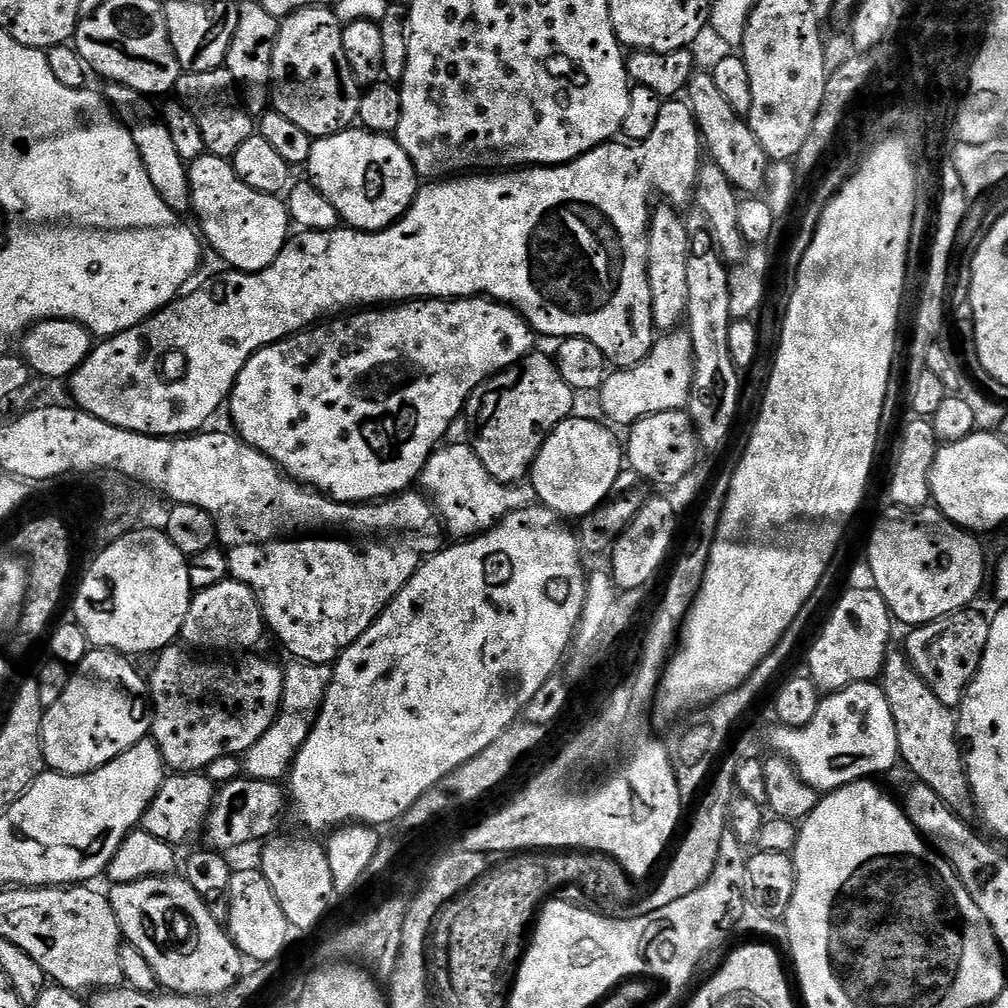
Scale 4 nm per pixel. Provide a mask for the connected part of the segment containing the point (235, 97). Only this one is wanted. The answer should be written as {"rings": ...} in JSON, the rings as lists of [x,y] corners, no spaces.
{"rings":[[[227,67],[205,72],[184,72],[174,89],[181,104],[185,104],[194,114],[198,126],[202,126],[204,150],[210,156],[232,157],[254,135],[254,116],[242,103],[238,82],[228,72]]]}

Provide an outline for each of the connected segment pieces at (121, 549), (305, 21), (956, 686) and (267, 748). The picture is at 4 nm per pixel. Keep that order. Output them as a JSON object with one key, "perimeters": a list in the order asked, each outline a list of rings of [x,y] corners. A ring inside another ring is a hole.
{"perimeters":[[[[140,526],[118,538],[108,549],[95,553],[96,561],[88,568],[88,573],[80,580],[80,589],[76,592],[75,623],[82,626],[89,645],[96,650],[119,652],[121,656],[137,658],[147,652],[159,654],[165,648],[175,645],[194,590],[190,586],[189,557],[185,556],[174,542],[170,542],[167,531]]],[[[331,7],[299,8],[289,16],[280,20],[280,33],[274,46],[272,59],[272,83],[270,100],[275,111],[286,114],[290,122],[306,130],[314,138],[333,136],[353,127],[358,120],[358,106],[362,95],[362,85],[356,81],[350,70],[350,62],[346,62],[346,50],[342,50],[342,34],[344,33],[340,19]]],[[[969,606],[963,612],[955,612],[929,624],[913,627],[909,631],[912,633],[909,634],[908,641],[902,645],[920,680],[926,682],[930,690],[934,690],[934,698],[938,698],[938,702],[951,709],[955,709],[964,700],[972,679],[982,666],[986,642],[990,638],[989,617],[984,617],[974,609],[975,607]]],[[[292,660],[289,665],[284,668],[282,702],[270,730],[266,730],[266,734],[262,734],[262,738],[258,738],[258,742],[254,742],[254,746],[243,753],[242,772],[247,779],[280,782],[287,777],[292,771],[296,755],[314,730],[316,719],[332,685],[333,665],[307,664],[305,660]]]]}

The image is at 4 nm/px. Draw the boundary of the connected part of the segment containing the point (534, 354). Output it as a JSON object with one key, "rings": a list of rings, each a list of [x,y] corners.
{"rings":[[[533,350],[511,368],[497,372],[491,380],[478,385],[468,397],[466,415],[470,421],[470,446],[478,458],[482,458],[482,466],[486,466],[486,470],[490,470],[498,482],[519,485],[529,479],[532,464],[538,458],[546,438],[550,438],[552,431],[573,415],[572,407],[576,400],[577,393],[573,392],[566,378],[562,378],[555,359],[551,355],[543,356],[539,350]]]}

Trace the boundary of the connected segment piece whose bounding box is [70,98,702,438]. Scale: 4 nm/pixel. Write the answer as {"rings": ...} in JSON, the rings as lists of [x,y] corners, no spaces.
{"rings":[[[668,98],[660,105],[658,126],[654,126],[654,134],[650,138],[639,142],[609,142],[599,144],[594,150],[582,154],[577,160],[569,164],[555,166],[529,166],[519,170],[504,170],[499,174],[472,174],[467,178],[444,178],[439,182],[428,182],[417,191],[412,207],[404,213],[401,220],[396,221],[381,232],[359,232],[357,228],[341,226],[329,232],[297,231],[285,244],[283,250],[274,258],[270,267],[260,272],[225,271],[225,276],[217,278],[213,284],[200,288],[197,292],[189,291],[181,295],[161,310],[152,315],[149,320],[143,320],[125,332],[116,336],[101,339],[93,347],[92,352],[82,362],[82,366],[70,377],[72,396],[75,407],[90,413],[102,422],[110,422],[110,426],[118,426],[122,430],[137,432],[143,436],[158,436],[161,438],[183,438],[199,433],[204,424],[216,411],[225,407],[226,401],[232,395],[232,388],[236,385],[238,374],[242,366],[258,350],[267,344],[276,344],[288,336],[294,336],[301,330],[307,330],[321,318],[331,317],[333,314],[344,314],[349,310],[360,310],[365,306],[392,306],[397,302],[410,300],[459,300],[461,298],[488,298],[499,300],[509,308],[515,308],[520,316],[532,327],[533,333],[555,338],[586,338],[602,350],[609,365],[623,370],[641,364],[650,354],[654,343],[654,325],[652,323],[652,299],[650,298],[650,278],[648,277],[648,233],[650,231],[650,208],[648,199],[655,192],[661,192],[665,201],[693,199],[696,184],[700,178],[702,159],[702,141],[700,127],[696,125],[696,115],[688,103],[680,98]]]}

